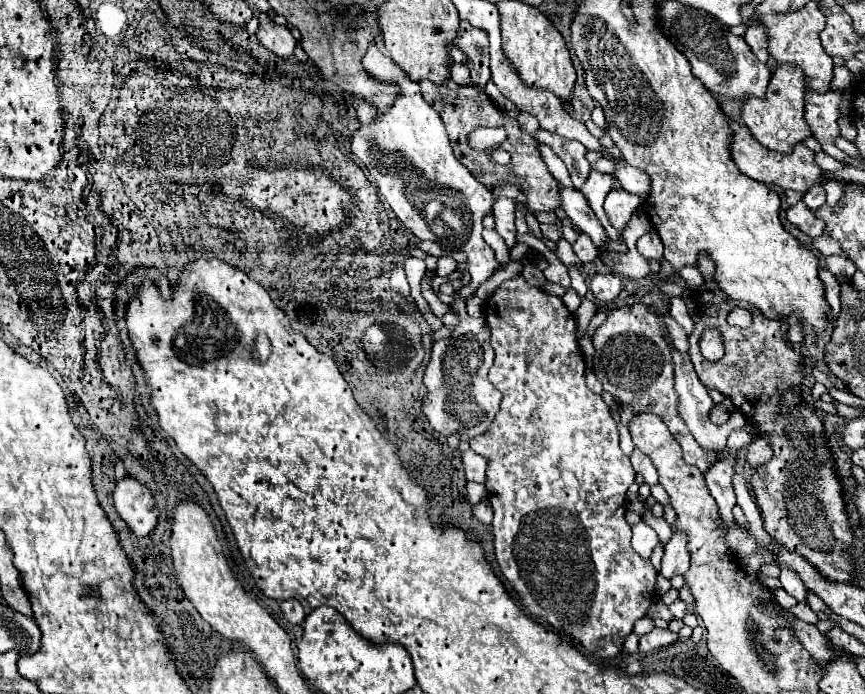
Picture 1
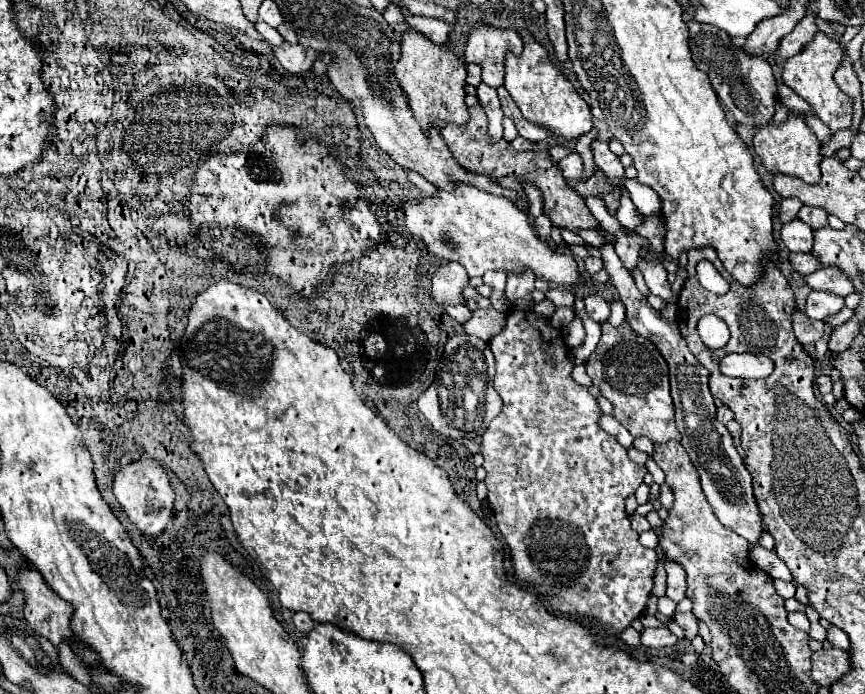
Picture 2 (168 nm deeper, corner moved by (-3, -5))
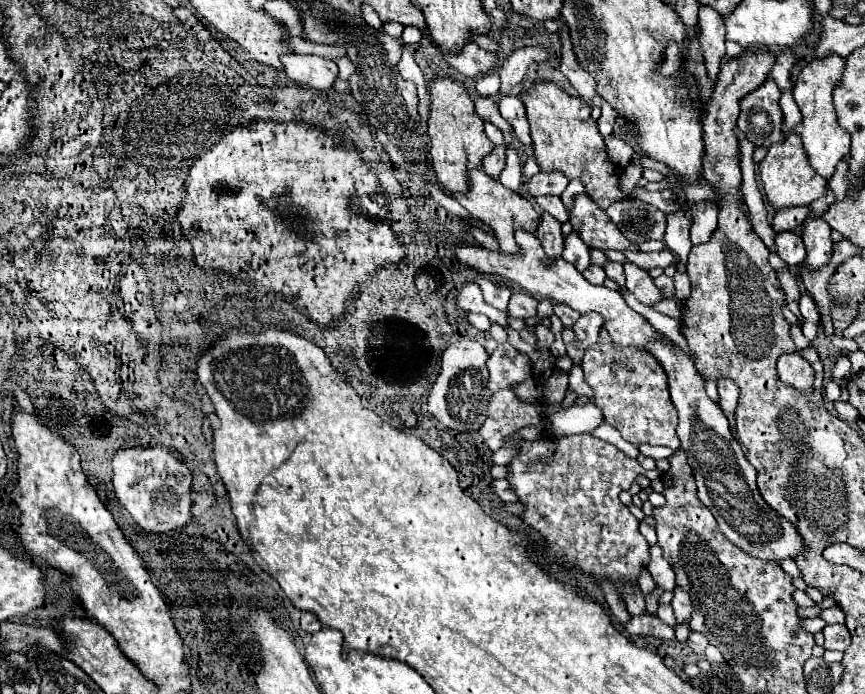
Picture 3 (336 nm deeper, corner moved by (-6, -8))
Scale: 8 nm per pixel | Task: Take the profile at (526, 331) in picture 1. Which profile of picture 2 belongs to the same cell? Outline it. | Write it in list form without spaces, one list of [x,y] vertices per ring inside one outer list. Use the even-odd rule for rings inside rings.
[[[531,303],[531,307],[525,309],[513,309],[513,313],[507,313],[505,319],[505,327],[499,335],[495,335],[489,341],[489,349],[495,355],[495,365],[497,365],[497,373],[493,379],[493,387],[495,391],[501,395],[503,399],[503,411],[489,423],[487,431],[481,437],[481,455],[483,455],[483,467],[487,471],[485,477],[485,485],[487,485],[487,501],[491,505],[491,511],[497,519],[497,527],[503,535],[503,539],[507,541],[509,553],[511,553],[511,565],[513,565],[513,577],[521,583],[525,583],[527,587],[531,587],[533,591],[537,591],[537,595],[545,601],[547,609],[555,615],[563,615],[563,617],[589,617],[593,621],[597,621],[597,625],[601,627],[601,631],[605,635],[619,635],[621,631],[625,631],[627,627],[631,627],[631,621],[637,619],[645,607],[647,607],[647,599],[651,595],[651,589],[655,585],[653,575],[657,569],[657,553],[653,549],[645,549],[639,543],[639,535],[631,529],[629,525],[629,517],[625,511],[625,499],[629,495],[635,493],[635,489],[643,483],[643,477],[647,473],[647,469],[643,465],[635,465],[629,461],[627,457],[627,449],[607,431],[601,429],[599,425],[599,417],[601,417],[601,409],[597,405],[597,399],[587,391],[587,387],[581,387],[573,381],[571,371],[573,371],[573,363],[569,361],[569,347],[565,343],[563,337],[563,329],[557,329],[551,325],[551,317],[543,317],[539,313],[533,311],[535,303]]]

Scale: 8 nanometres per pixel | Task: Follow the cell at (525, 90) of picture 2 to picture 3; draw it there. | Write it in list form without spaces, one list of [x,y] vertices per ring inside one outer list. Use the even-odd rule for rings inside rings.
[[[536,82],[528,92],[520,94],[520,100],[526,106],[530,136],[534,142],[534,158],[542,172],[558,170],[568,180],[578,178],[584,184],[586,194],[602,210],[626,198],[626,194],[620,190],[620,172],[606,154],[604,138],[600,136],[596,122],[590,118],[588,104],[584,104],[580,98],[572,98],[552,82]]]

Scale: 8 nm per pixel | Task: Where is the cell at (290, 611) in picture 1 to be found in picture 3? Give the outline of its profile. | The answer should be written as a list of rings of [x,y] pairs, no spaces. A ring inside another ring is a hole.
[[[302,612],[302,616],[300,616],[300,626],[302,626],[302,630],[306,630],[306,632],[310,632],[310,634],[314,634],[314,632],[318,632],[318,630],[322,628],[320,620],[318,620],[312,612]]]

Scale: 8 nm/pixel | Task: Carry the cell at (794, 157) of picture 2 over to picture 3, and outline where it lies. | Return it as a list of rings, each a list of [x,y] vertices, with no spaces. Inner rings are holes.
[[[786,134],[784,144],[776,144],[768,148],[766,158],[760,162],[760,180],[764,186],[764,194],[774,210],[792,208],[792,206],[810,206],[814,200],[826,196],[826,182],[808,166],[808,156],[804,154],[804,146],[796,134]]]

